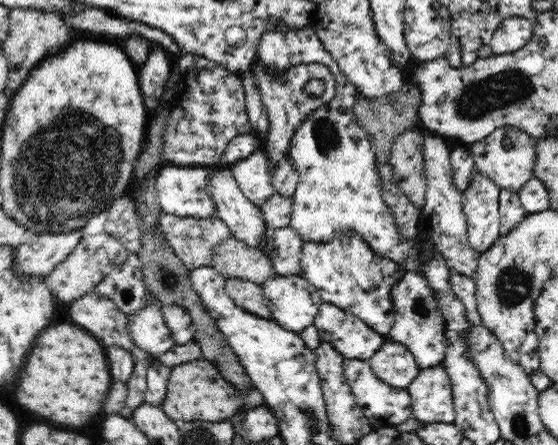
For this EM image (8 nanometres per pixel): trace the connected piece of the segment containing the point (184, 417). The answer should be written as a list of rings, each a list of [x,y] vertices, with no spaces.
[[[200,358],[171,369],[168,386],[166,386],[166,398],[160,404],[160,409],[175,422],[194,420],[220,422],[220,420],[228,421],[230,416],[238,412],[246,413],[256,406],[265,405],[264,395],[258,389],[238,391],[222,377],[220,372],[217,372],[214,363]]]

